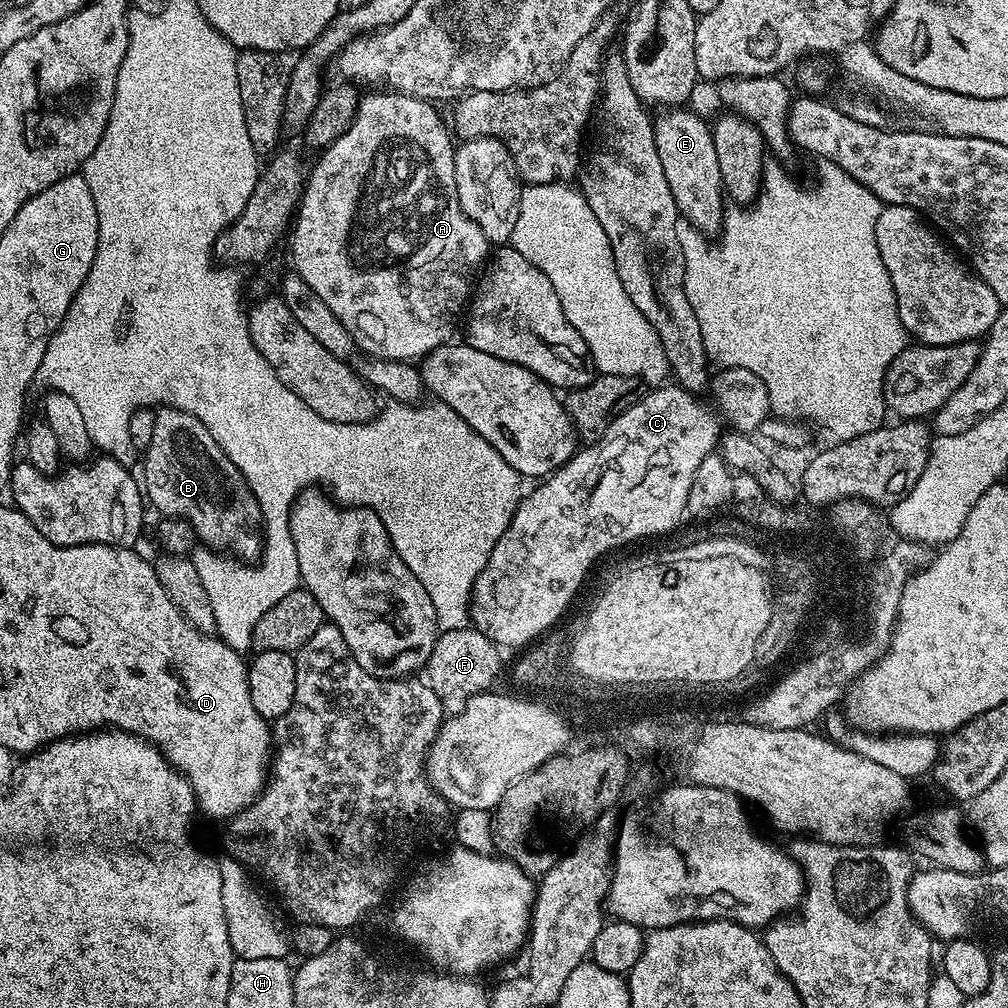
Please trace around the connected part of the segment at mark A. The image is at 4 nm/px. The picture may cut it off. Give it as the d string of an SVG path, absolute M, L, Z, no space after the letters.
M391 90L369 92L372 92L369 96L361 95L360 106L356 109L356 117L353 118L352 125L319 153L320 161L317 162L316 169L313 172L311 169L307 173L304 195L300 197L299 205L294 213L294 227L290 232L290 240L292 236L291 267L304 279L306 286L310 286L310 290L314 290L314 294L318 294L318 298L322 298L322 302L326 302L326 306L334 310L338 322L342 322L342 326L346 326L346 330L352 335L353 345L359 351L361 348L365 357L412 362L417 358L427 356L438 346L449 343L453 339L452 331L456 328L456 319L459 316L461 319L473 295L474 277L481 265L485 263L490 252L490 245L486 234L482 234L482 230L465 214L460 205L456 189L456 148L454 143L452 144L454 136L446 120L446 125L444 125L444 120L436 109L439 107L433 101L420 100L416 96L406 95L405 92Z

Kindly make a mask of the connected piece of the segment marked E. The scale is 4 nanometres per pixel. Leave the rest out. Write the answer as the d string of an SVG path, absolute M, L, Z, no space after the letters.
M672 106L661 111L664 113L655 117L652 126L654 144L658 146L658 158L662 158L662 170L681 217L700 232L716 234L724 223L726 211L722 170L718 170L718 154L714 151L709 121L704 121L698 113L687 112L688 110L684 106Z

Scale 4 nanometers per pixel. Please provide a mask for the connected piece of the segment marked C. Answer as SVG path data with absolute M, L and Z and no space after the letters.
M656 386L651 390L645 391L636 403L629 406L625 412L620 413L612 419L612 425L606 430L603 440L597 440L581 447L576 455L569 458L565 464L557 468L551 476L541 479L540 484L532 493L525 495L521 499L520 505L516 507L514 518L510 526L498 538L482 574L472 587L472 603L470 605L470 624L486 638L490 638L501 649L516 648L523 649L525 646L533 643L537 638L544 635L553 627L552 624L568 608L568 603L576 596L576 591L580 588L580 583L584 580L584 575L592 568L592 563L599 558L603 552L608 552L611 548L616 548L619 544L628 544L631 540L640 540L643 536L656 536L659 532L668 532L672 527L675 529L681 523L680 519L685 519L688 511L688 495L690 494L690 482L694 482L694 470L702 466L702 458L717 451L722 435L722 427L716 421L716 416L700 401L701 397L697 393L688 391L687 388L671 386Z

